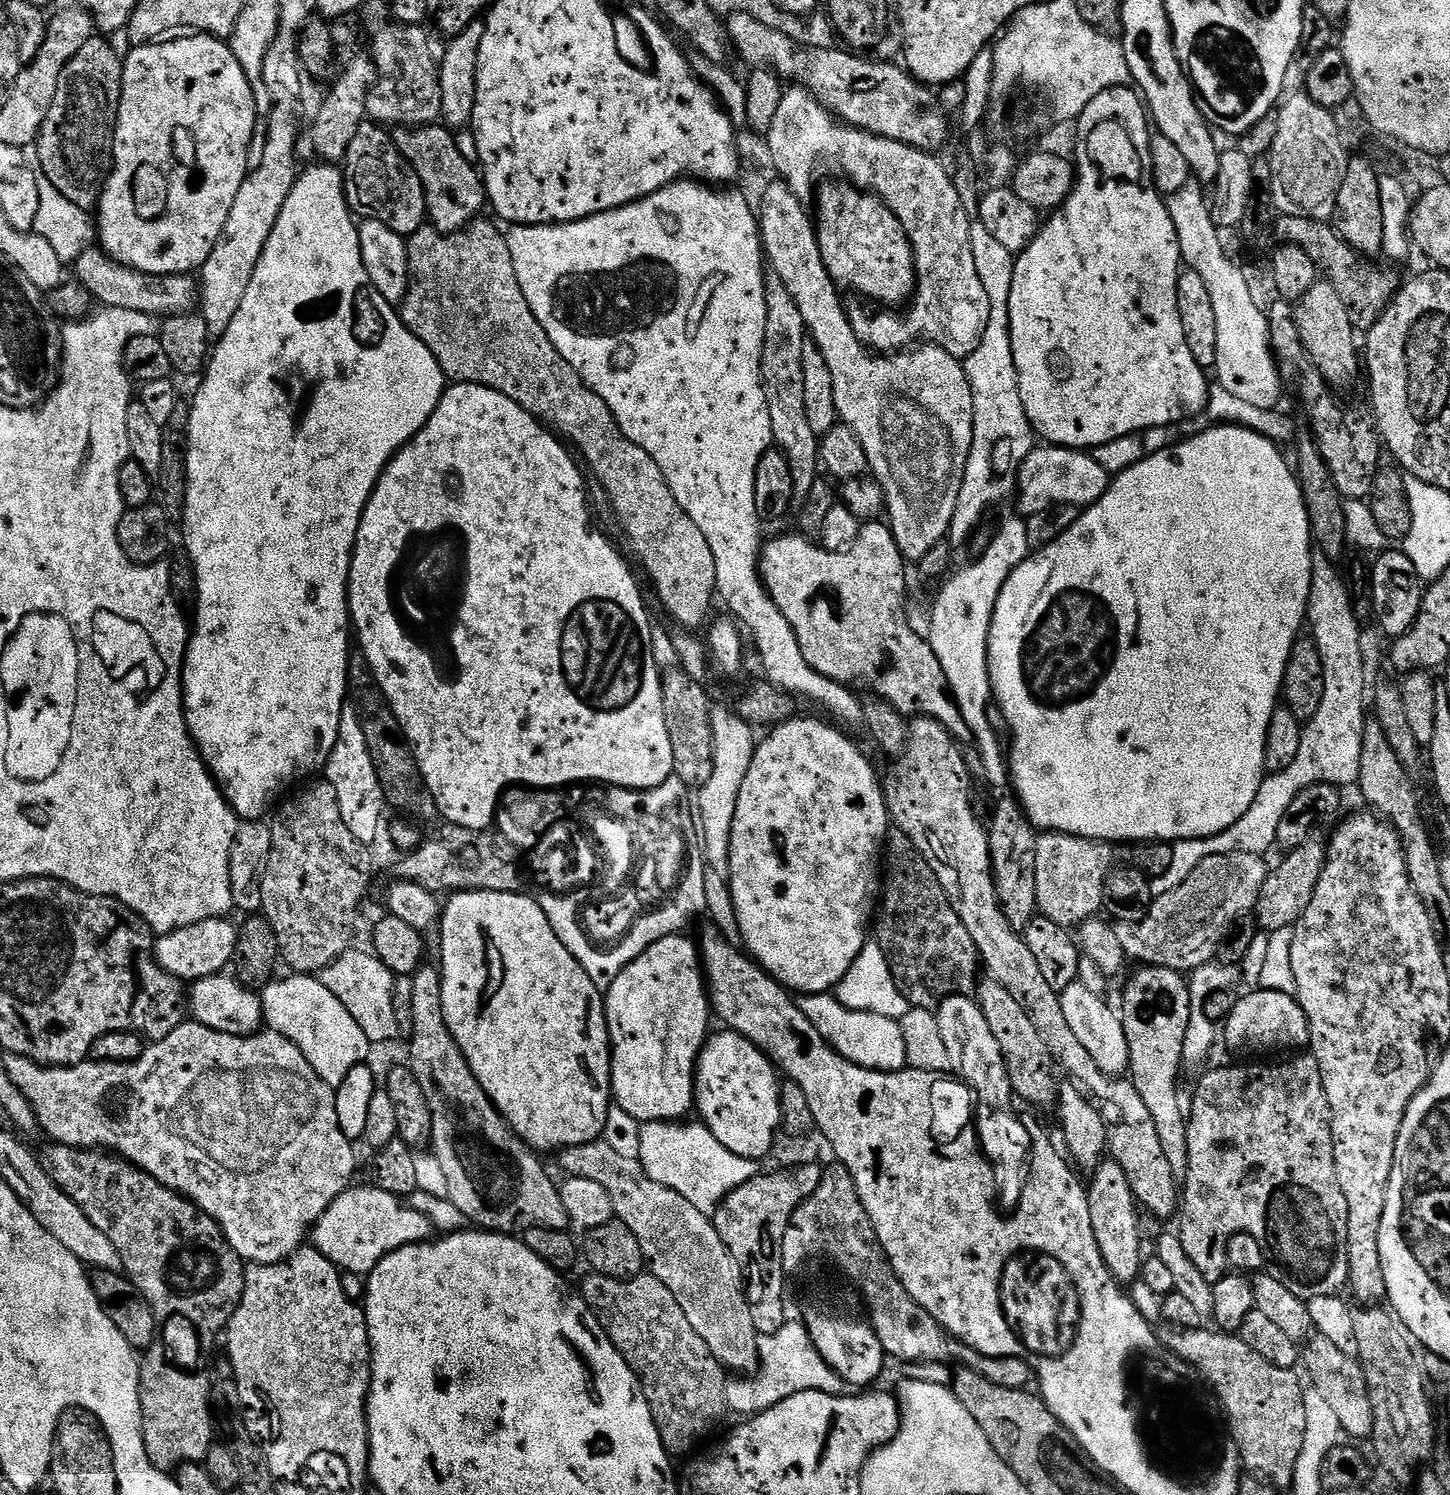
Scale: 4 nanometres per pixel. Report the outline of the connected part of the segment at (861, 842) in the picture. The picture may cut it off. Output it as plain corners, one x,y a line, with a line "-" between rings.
812,716
786,720
771,729
768,737
756,745
754,762
746,770
742,790
738,790
738,810
734,810
734,826
730,838
728,876
732,890
733,906
736,907
740,939
747,955
759,964
769,976
796,994
828,994
854,966
858,954
870,940
870,925
878,908
878,897
882,892
882,853
886,848
886,837
890,831
888,803
884,800
881,777
876,777
868,756
847,736
832,724
823,724

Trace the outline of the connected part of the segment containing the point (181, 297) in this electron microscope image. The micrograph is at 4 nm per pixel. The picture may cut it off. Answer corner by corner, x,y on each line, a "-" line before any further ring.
99,246
85,250
74,261
75,268
75,279
87,290
97,305
106,308
134,310
138,314
146,314
153,318
167,318
195,313
200,302
200,285
195,275
182,272
157,276
146,274
111,260
108,253

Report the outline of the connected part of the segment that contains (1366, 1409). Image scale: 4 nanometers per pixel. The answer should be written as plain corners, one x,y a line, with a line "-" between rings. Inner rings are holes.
1316,1334
1307,1341
1303,1349
1302,1364
1303,1367
1308,1367
1308,1376
1312,1379
1311,1387
1316,1388
1318,1394
1322,1394
1323,1400
1333,1408
1340,1423
1341,1433
1345,1437
1371,1437
1374,1410
1370,1406
1370,1390
1359,1359
1342,1354
1342,1350
1338,1350
1338,1346
1330,1342
1330,1338

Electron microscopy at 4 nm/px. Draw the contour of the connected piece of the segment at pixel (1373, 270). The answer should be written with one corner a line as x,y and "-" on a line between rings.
1281,215
1275,221
1274,233
1277,241
1285,244
1293,244
1306,254
1314,262
1314,266
1322,273
1323,279
1335,286
1338,294
1348,307
1348,313
1352,319
1352,324
1358,330
1367,330
1376,325
1376,319
1381,316
1389,304
1402,287
1402,279
1392,268
1383,268
1376,264
1375,259
1361,256
1359,252
1353,250
1349,244
1339,234
1331,223
1322,220
1311,220
1301,216

